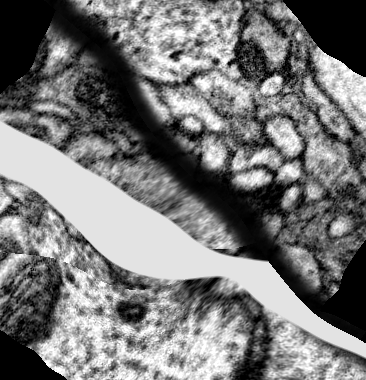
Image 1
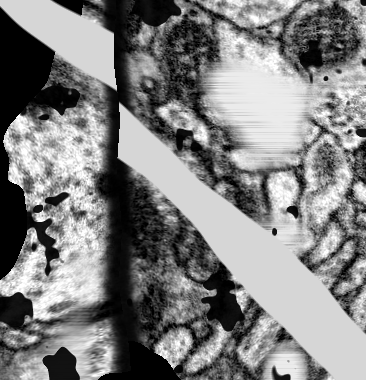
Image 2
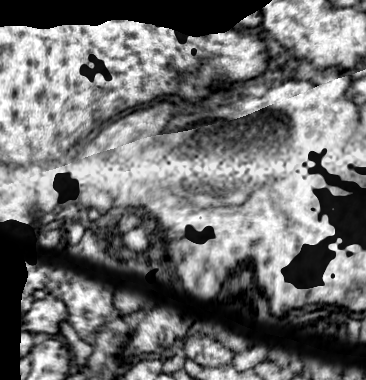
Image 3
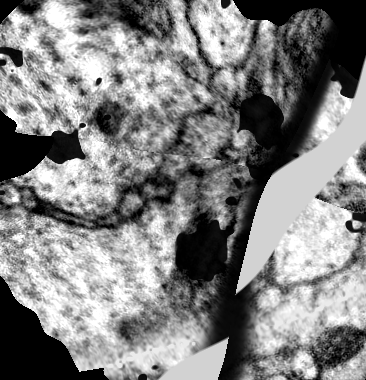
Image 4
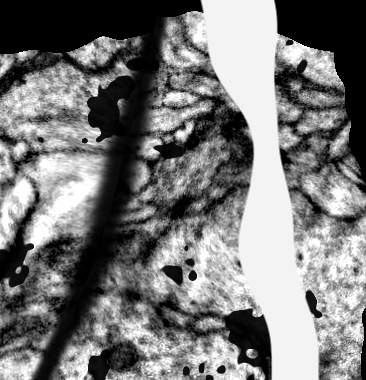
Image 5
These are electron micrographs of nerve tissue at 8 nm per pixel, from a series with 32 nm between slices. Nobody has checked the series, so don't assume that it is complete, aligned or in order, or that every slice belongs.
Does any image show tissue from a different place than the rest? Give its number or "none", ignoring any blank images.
3

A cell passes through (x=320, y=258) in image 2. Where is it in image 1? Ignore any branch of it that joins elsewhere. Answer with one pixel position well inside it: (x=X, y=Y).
(x=278, y=129)

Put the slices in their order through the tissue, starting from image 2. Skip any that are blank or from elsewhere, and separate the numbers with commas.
2, 4, 1, 5

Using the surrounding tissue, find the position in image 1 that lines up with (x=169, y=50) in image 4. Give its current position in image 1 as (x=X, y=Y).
(x=26, y=244)

